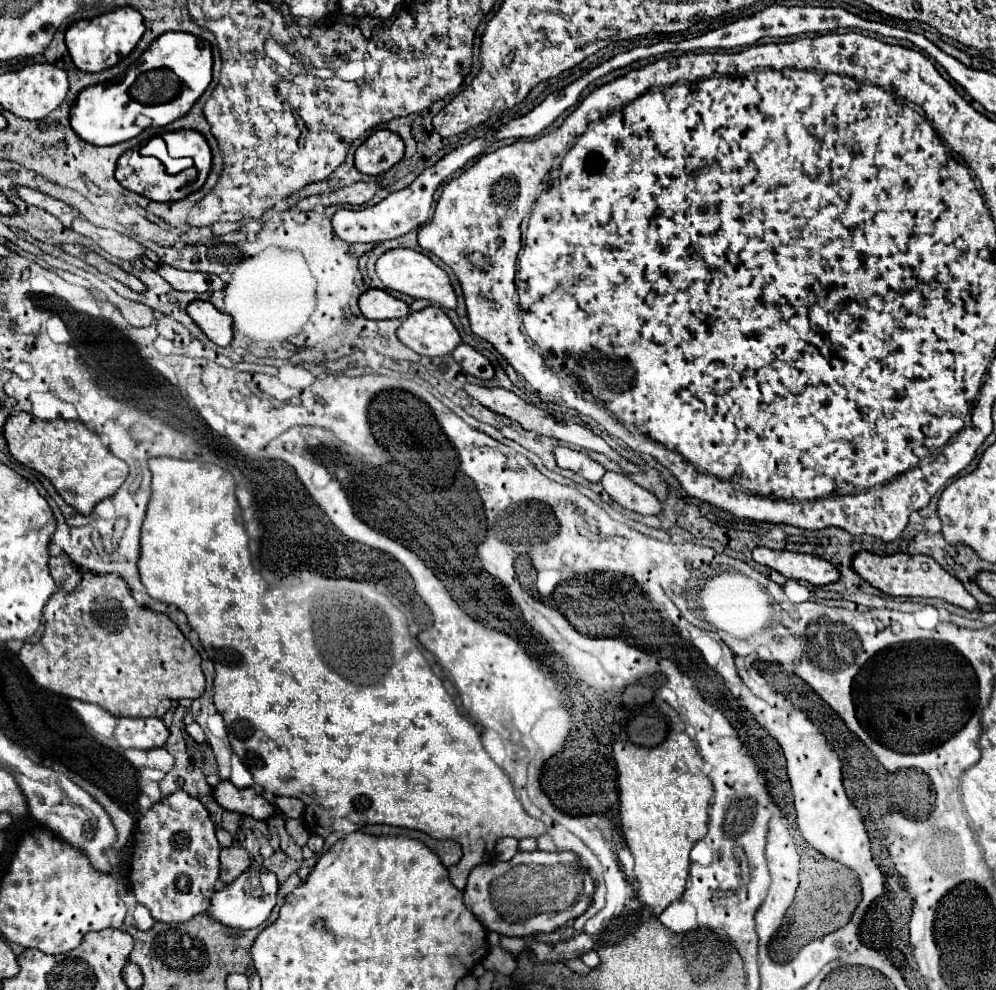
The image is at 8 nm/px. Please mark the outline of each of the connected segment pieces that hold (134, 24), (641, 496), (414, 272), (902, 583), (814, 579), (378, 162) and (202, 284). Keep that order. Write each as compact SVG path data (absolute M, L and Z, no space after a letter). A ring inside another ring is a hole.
M120 7L106 15L88 19L88 21L76 21L66 31L66 45L70 51L70 57L74 65L84 73L100 73L110 67L114 67L118 61L122 61L142 39L146 31L146 25L142 21L142 15L136 9Z
M606 471L606 475L602 477L602 485L606 493L624 509L636 511L640 515L660 515L662 513L662 503L650 491L632 483L622 473Z
M392 249L386 251L378 261L376 261L376 273L384 287L400 291L404 295L410 295L414 299L426 299L434 305L446 307L446 309L456 309L456 293L454 287L448 279L448 275L426 255L414 251L414 249Z
M860 551L854 561L854 571L864 577L870 585L880 589L886 595L902 595L902 597L938 597L952 605L964 607L968 611L978 609L978 601L966 591L966 587L948 571L944 571L932 557L926 555L908 555L908 553L894 553L894 555L874 555L870 551Z
M756 547L752 551L756 563L766 565L788 579L808 581L812 585L828 585L840 579L840 571L822 557L794 553L794 551L772 551L766 547Z
M388 129L374 131L356 149L356 169L366 175L382 175L404 155L404 141Z
M160 265L156 273L166 279L174 289L178 291L192 291L192 293L212 293L226 287L226 283L218 275L210 273L192 273L192 271L180 271L170 265Z

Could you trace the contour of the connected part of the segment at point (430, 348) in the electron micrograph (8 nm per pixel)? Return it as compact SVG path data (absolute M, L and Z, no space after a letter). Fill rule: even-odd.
M432 305L410 313L398 329L398 339L418 355L426 357L450 355L462 343L448 315Z

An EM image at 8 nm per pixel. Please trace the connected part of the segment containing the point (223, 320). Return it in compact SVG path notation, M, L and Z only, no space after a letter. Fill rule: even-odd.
M194 301L188 305L190 317L194 323L220 347L226 347L232 343L232 319L226 313L220 313L212 303L208 301Z

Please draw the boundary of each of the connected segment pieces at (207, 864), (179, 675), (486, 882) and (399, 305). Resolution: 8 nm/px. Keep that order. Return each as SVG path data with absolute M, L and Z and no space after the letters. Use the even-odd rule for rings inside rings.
M182 789L162 797L136 823L130 863L130 881L136 901L148 907L156 921L190 921L194 915L204 913L210 907L220 869L218 855L216 827L210 821L206 807Z
M64 553L58 555L58 557L50 557L48 561L48 567L50 567L50 573L54 577L54 583L58 585L60 591L56 591L48 603L44 605L44 635L38 643L26 643L18 657L22 661L22 665L26 667L26 671L31 679L34 679L34 683L42 689L48 689L56 695L62 695L62 697L68 697L68 699L80 699L80 701L86 701L86 703L94 703L94 705L100 705L102 709L106 709L108 713L112 713L114 717L162 717L172 701L178 701L178 699L196 699L204 693L204 675L202 675L202 669L200 669L200 655L196 653L196 649L190 645L190 641L182 635L182 631L176 627L176 623L172 623L164 613L154 613L152 609L148 607L138 607L130 589L126 587L126 583L122 581L122 577L118 577L116 573L110 573L110 575L96 575L96 573L90 573L90 571L82 571L80 567L76 567Z
M518 851L510 861L490 861L472 869L464 887L466 907L488 931L526 937L554 931L582 915L594 893L594 881L572 851Z
M368 289L358 305L362 315L368 319L404 319L410 313L404 301L392 297L384 289Z

